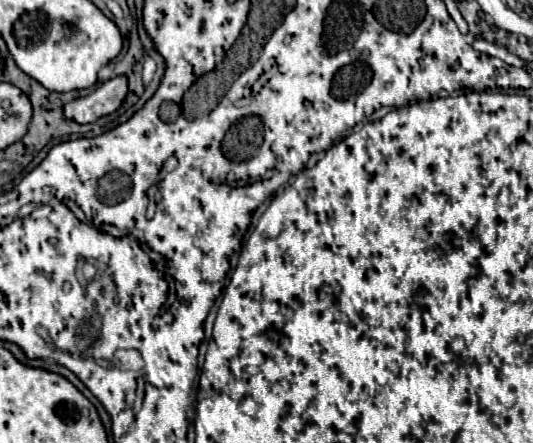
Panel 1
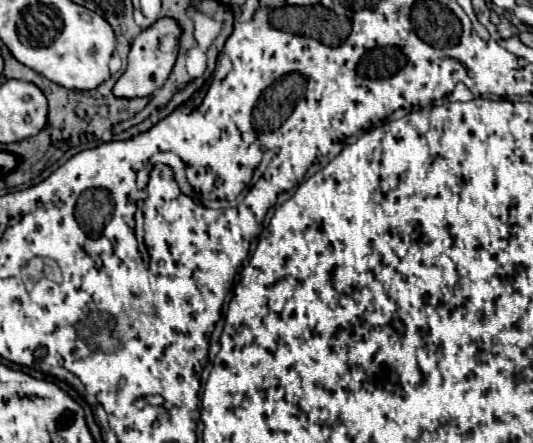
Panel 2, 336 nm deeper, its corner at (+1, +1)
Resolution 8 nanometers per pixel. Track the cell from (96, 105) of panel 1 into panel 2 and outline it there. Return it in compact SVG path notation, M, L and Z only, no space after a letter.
M169 17L159 19L155 25L147 27L145 31L141 31L137 35L135 43L131 45L127 69L117 79L117 83L113 87L113 95L117 99L135 99L135 97L149 97L155 89L159 89L167 81L167 77L169 77L169 73L171 73L171 69L175 65L179 33L181 33L181 29Z

